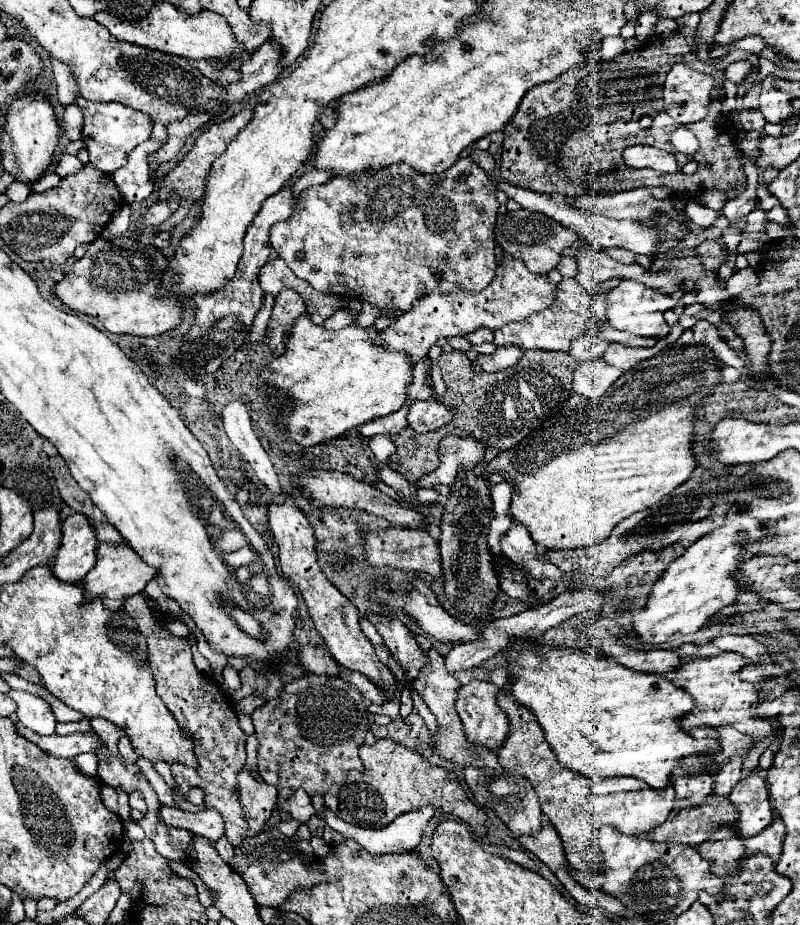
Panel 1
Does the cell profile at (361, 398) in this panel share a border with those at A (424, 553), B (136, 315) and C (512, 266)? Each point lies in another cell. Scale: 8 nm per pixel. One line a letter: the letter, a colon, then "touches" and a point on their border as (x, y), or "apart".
A: apart
B: apart
C: touches (394, 349)

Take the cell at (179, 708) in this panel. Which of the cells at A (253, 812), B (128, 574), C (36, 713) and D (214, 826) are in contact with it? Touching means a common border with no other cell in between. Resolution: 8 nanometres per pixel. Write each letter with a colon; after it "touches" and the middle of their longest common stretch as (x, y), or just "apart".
A: touches (241, 800)
B: touches (133, 594)
C: apart
D: touches (220, 816)

